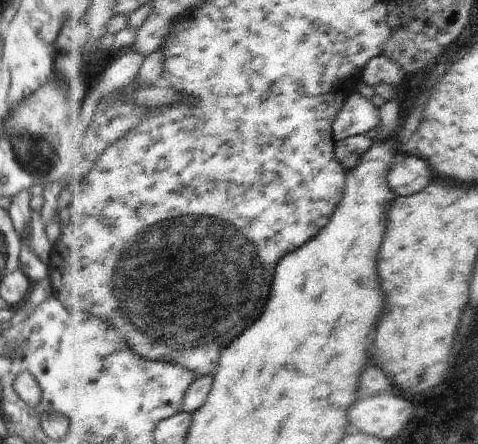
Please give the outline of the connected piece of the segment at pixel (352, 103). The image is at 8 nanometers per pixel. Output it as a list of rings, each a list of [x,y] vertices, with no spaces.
[[[357,91],[346,102],[345,108],[335,123],[337,142],[363,139],[364,135],[374,134],[382,124],[380,107],[369,97]]]

